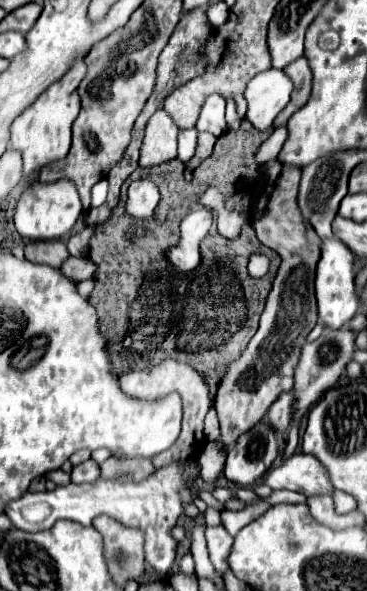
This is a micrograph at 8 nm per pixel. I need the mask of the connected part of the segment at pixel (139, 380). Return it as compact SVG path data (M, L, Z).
M163 360L157 366L149 366L145 370L131 370L127 374L123 374L119 378L119 388L129 398L139 398L139 400L147 400L147 402L161 400L161 398L165 398L167 394L173 394L173 392L177 392L181 396L181 402L183 402L183 428L181 428L181 434L169 450L165 450L165 452L151 458L155 468L163 468L163 466L167 466L167 464L171 464L179 458L193 458L201 452L201 448L205 444L203 420L205 420L205 414L211 408L211 398L209 398L207 386L205 386L199 372L193 372L193 368L187 366L187 364L179 364L175 360Z

